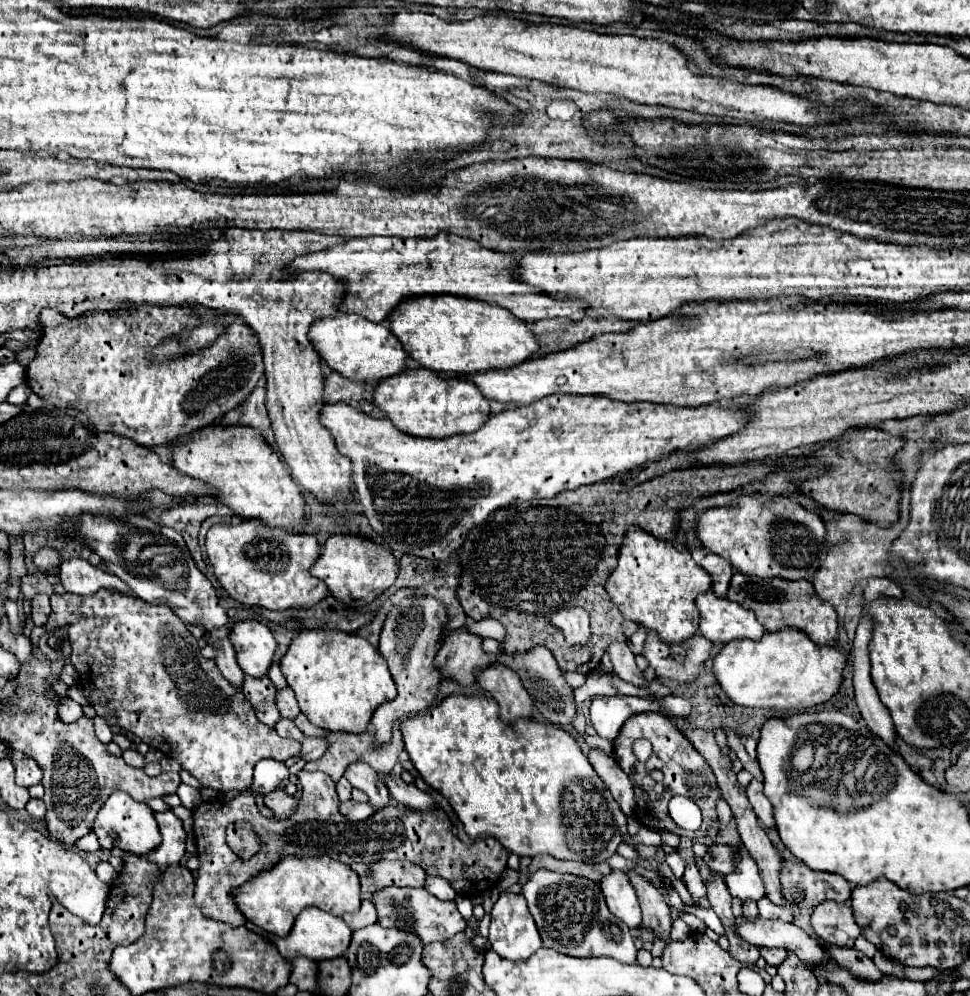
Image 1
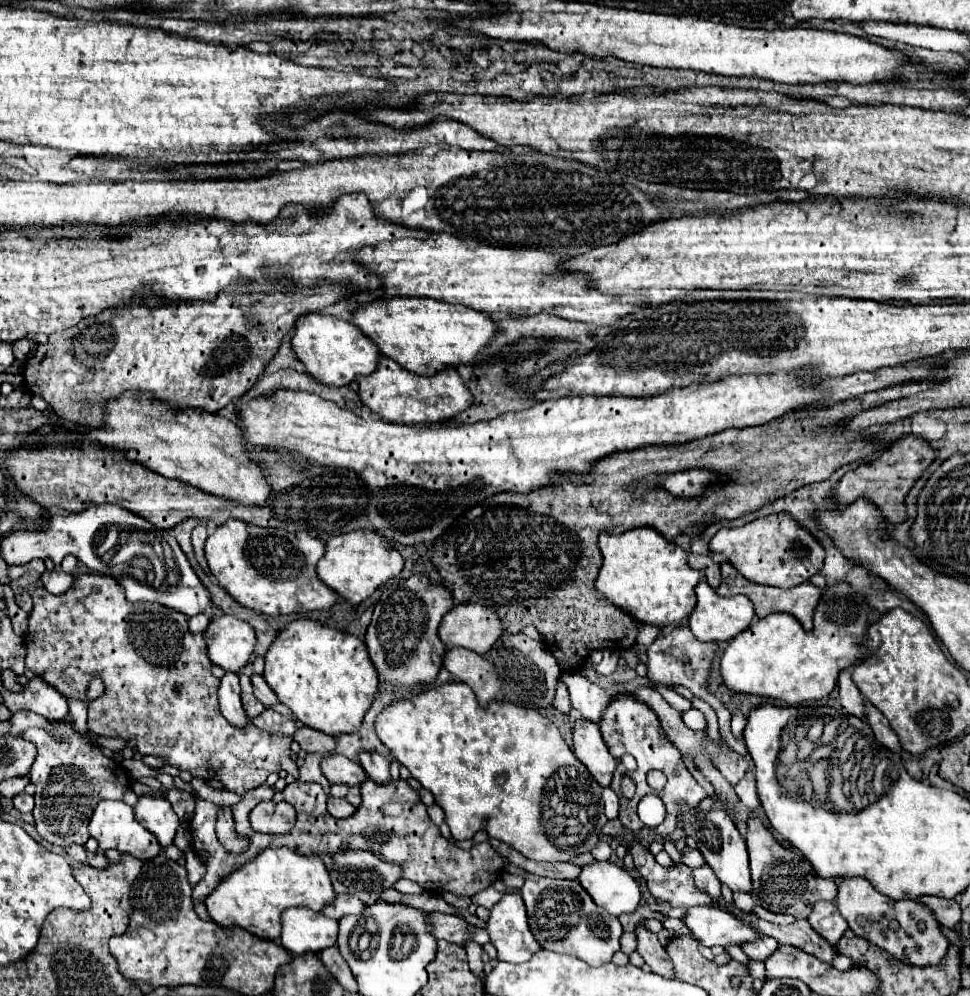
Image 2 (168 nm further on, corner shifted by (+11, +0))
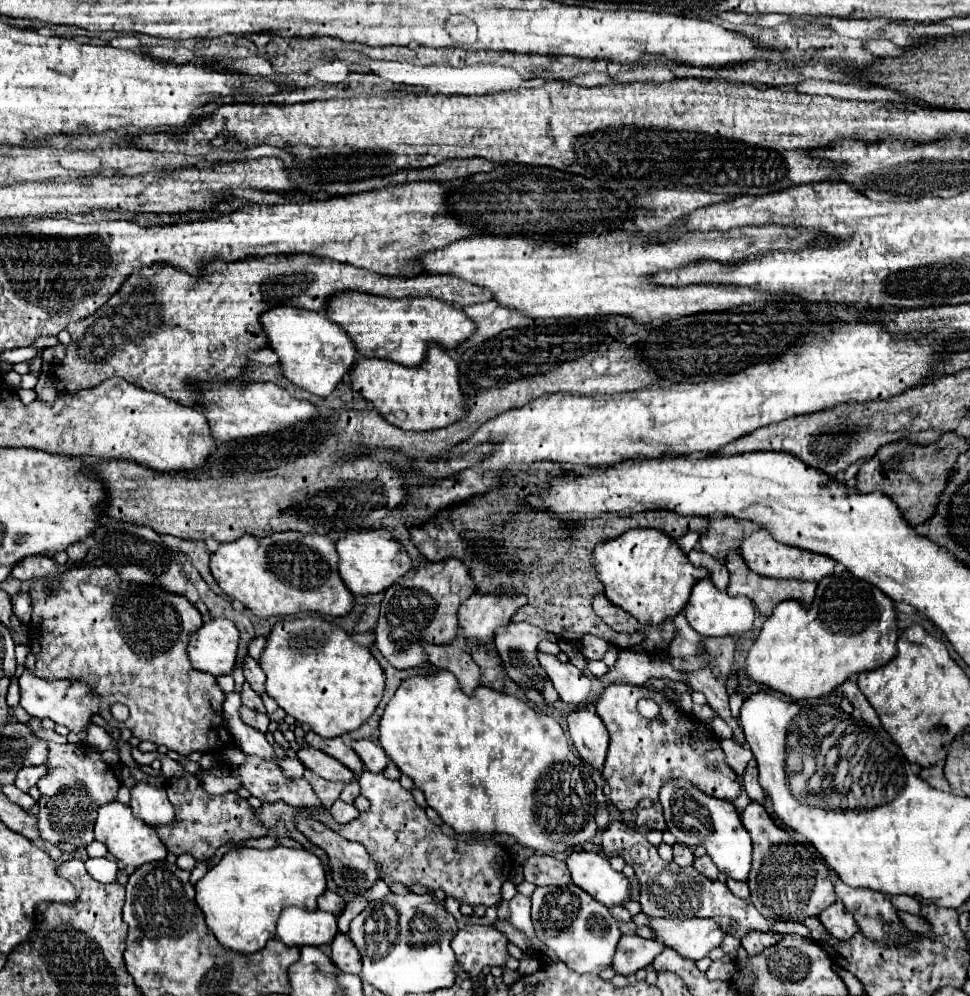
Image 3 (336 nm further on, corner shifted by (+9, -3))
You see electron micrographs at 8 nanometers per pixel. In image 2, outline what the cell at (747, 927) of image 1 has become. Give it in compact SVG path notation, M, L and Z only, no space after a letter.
M707 905L691 907L683 917L683 921L691 929L691 935L707 947L713 947L713 945L741 947L745 943L753 943L759 937L763 937L747 921L719 907L707 907Z

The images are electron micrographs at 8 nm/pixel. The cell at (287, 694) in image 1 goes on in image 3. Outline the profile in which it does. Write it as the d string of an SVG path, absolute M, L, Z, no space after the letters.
M249 654L243 658L243 676L257 694L265 692L265 672L257 664L257 660L253 660Z

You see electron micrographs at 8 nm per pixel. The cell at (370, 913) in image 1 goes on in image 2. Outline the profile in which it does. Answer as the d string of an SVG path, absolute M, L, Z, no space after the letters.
M337 895L331 905L327 905L321 913L331 917L331 919L341 919L347 915L359 915L363 911L363 903L357 897L347 897L347 895Z

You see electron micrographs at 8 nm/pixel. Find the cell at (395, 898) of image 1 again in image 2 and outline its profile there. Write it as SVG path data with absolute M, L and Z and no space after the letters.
M425 913L425 919L429 923L429 933L433 937L459 943L459 945L465 945L469 941L467 925L459 917L443 915L443 913Z

